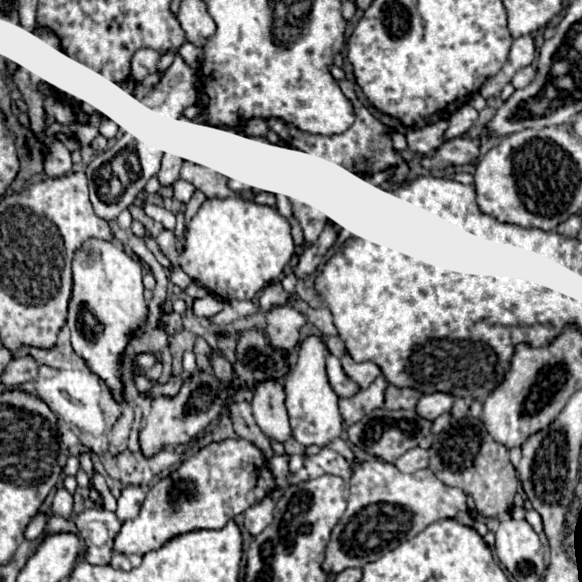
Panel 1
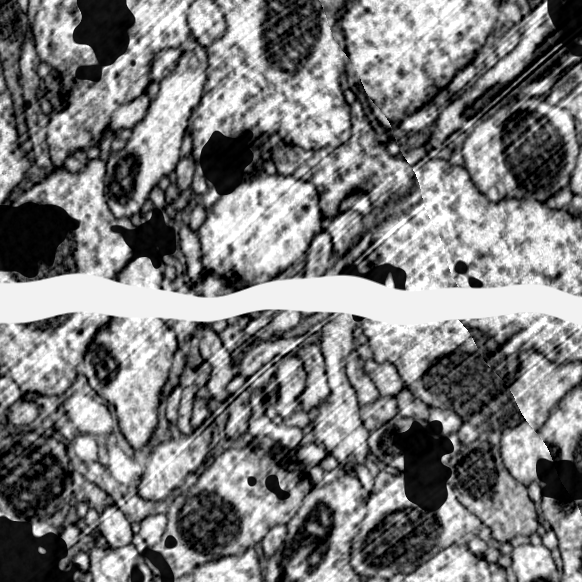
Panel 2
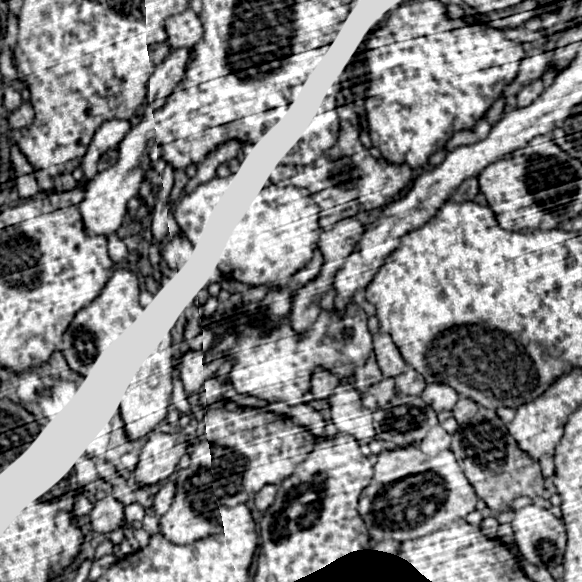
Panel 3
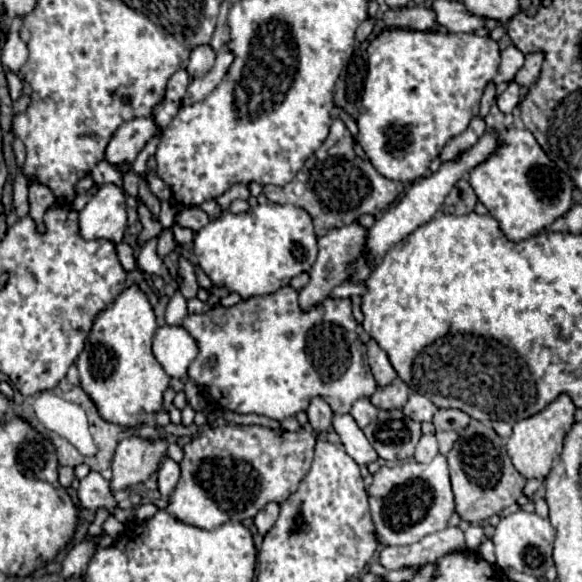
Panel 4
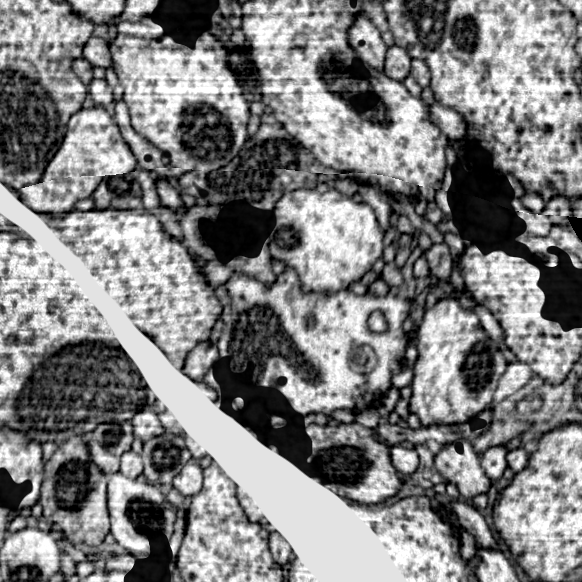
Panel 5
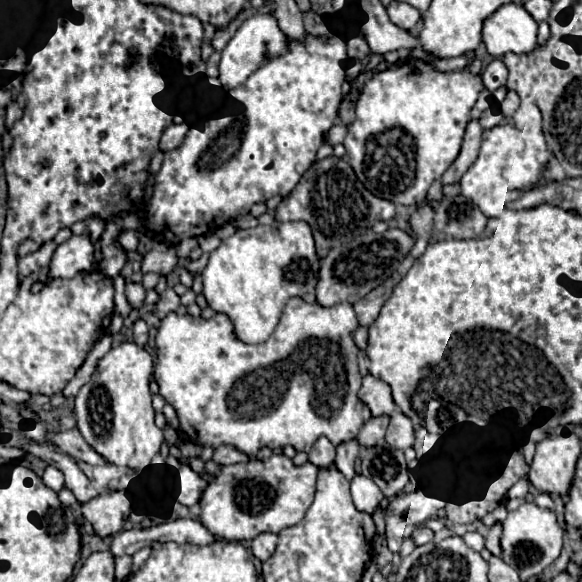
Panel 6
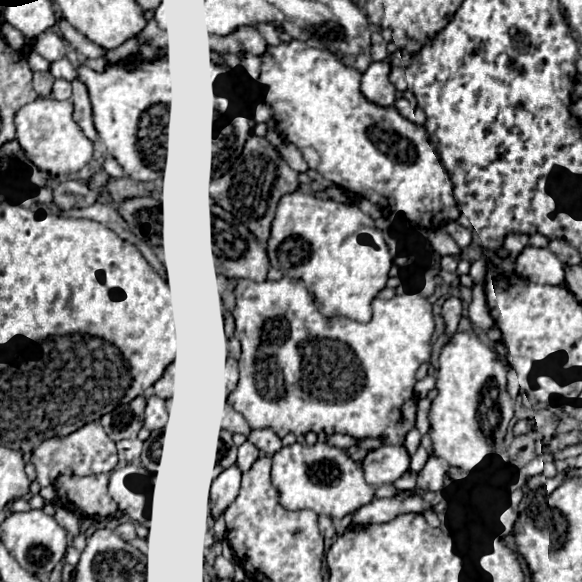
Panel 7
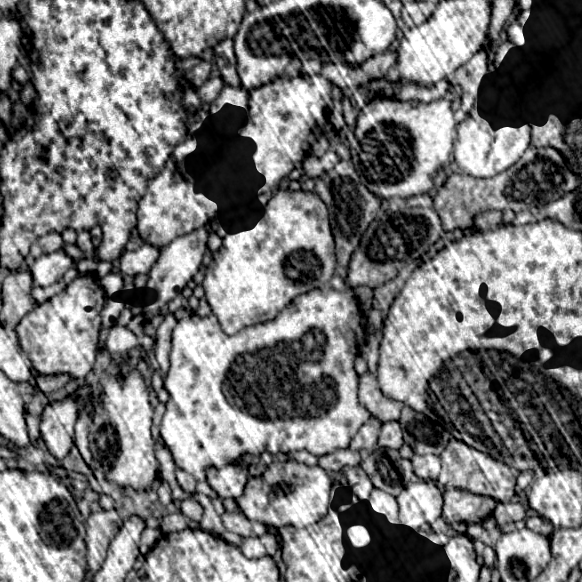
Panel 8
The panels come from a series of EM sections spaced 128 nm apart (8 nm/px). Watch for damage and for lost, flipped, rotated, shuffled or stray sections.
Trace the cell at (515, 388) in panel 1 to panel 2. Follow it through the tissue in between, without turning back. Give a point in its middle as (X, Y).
(528, 452)

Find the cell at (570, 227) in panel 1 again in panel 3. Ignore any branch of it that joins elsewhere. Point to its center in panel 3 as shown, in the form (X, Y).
(575, 226)

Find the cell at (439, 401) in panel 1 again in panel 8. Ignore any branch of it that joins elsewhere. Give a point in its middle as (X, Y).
(391, 436)

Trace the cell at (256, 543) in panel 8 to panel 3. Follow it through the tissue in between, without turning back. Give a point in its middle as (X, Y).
(265, 498)

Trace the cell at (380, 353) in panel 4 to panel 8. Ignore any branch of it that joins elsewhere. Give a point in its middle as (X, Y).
(386, 410)

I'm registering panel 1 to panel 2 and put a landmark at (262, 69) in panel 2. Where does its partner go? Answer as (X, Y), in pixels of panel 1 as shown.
(257, 74)

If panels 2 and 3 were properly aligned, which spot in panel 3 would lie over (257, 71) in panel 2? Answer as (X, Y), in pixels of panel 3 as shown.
(232, 64)

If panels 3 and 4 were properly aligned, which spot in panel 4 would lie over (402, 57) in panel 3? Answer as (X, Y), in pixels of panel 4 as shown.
(393, 62)

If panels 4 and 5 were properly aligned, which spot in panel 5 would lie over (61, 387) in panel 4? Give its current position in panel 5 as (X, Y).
(524, 371)

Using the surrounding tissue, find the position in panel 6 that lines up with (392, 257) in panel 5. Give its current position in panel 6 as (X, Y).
(186, 286)

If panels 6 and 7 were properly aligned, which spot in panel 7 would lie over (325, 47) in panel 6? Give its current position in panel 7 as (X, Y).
(266, 23)

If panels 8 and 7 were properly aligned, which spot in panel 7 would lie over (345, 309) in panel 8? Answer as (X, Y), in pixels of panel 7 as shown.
(253, 299)

